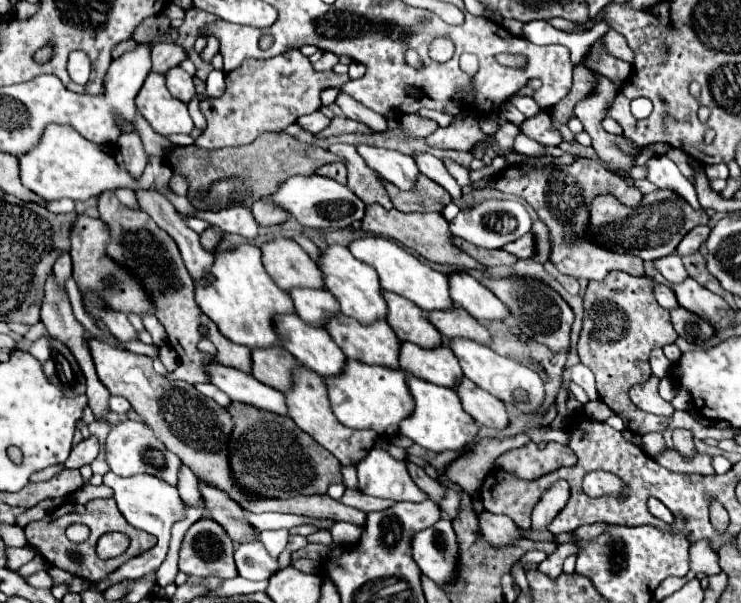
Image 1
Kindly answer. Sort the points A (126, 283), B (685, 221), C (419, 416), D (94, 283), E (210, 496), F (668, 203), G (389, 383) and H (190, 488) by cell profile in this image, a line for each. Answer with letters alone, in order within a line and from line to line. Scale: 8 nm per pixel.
A D
B F
C
E
G
H

